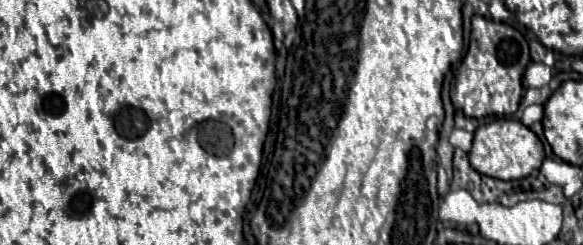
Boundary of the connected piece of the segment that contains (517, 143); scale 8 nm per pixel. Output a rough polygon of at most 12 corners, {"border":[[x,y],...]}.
{"border":[[522,122],[476,128],[468,158],[480,174],[522,180],[544,146]]}

